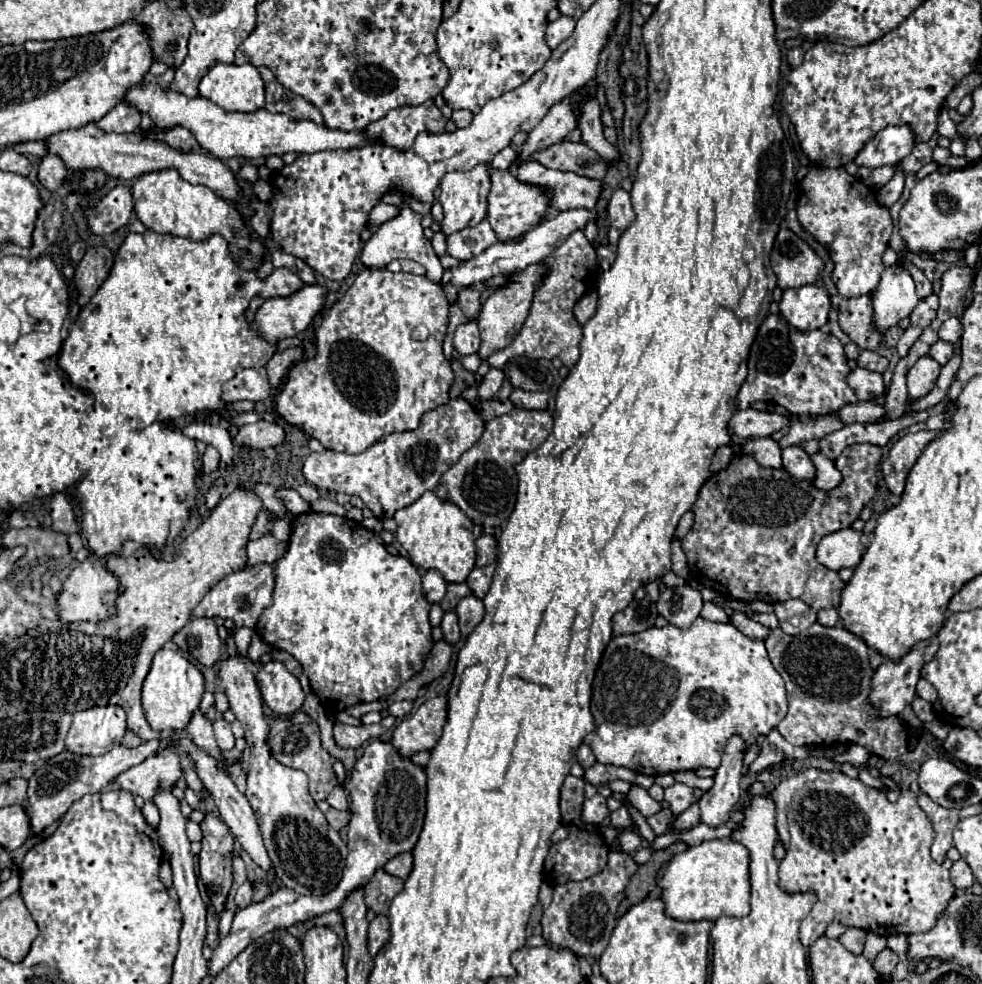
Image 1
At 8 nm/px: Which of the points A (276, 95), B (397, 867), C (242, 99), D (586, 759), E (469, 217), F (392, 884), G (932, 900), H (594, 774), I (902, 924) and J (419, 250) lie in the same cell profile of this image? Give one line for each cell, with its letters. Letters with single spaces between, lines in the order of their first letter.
A
B
C
D
E
F
G I
H
J

